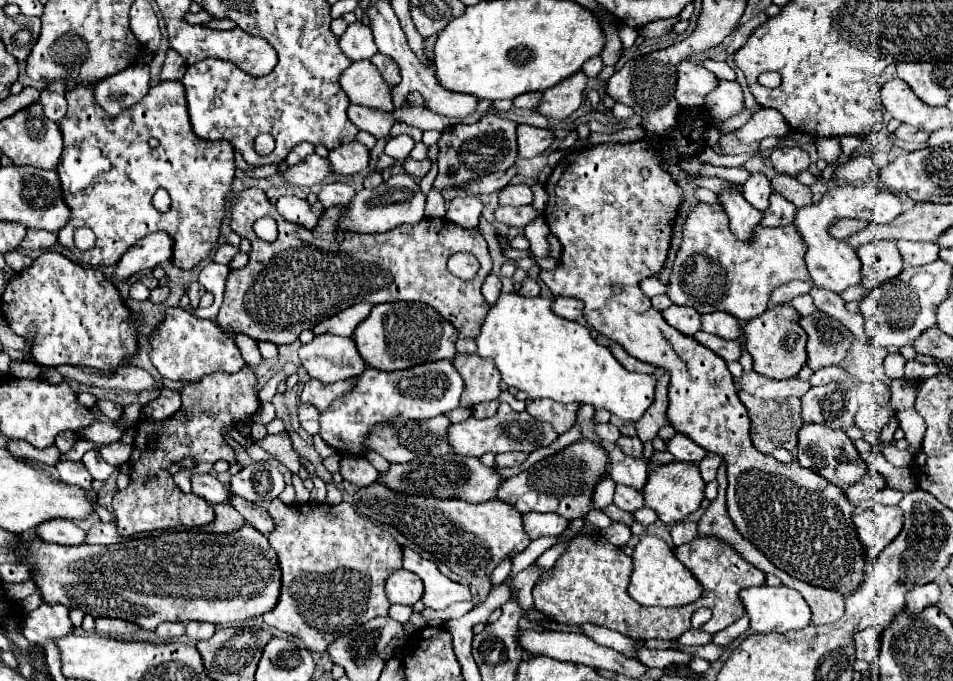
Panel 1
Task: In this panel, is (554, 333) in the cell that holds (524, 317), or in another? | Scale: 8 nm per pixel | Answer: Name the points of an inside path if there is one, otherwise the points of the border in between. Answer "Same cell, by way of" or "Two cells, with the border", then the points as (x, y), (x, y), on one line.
Same cell, by way of (541, 326)

